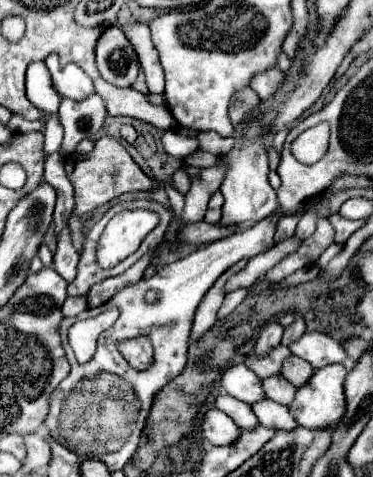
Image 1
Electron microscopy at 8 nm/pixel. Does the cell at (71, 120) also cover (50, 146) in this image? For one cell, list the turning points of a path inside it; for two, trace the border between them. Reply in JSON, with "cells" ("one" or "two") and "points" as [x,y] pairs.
{"cells":"two","points":[[58,113],[60,116],[60,122],[64,128],[64,141],[62,142],[61,151]]}

